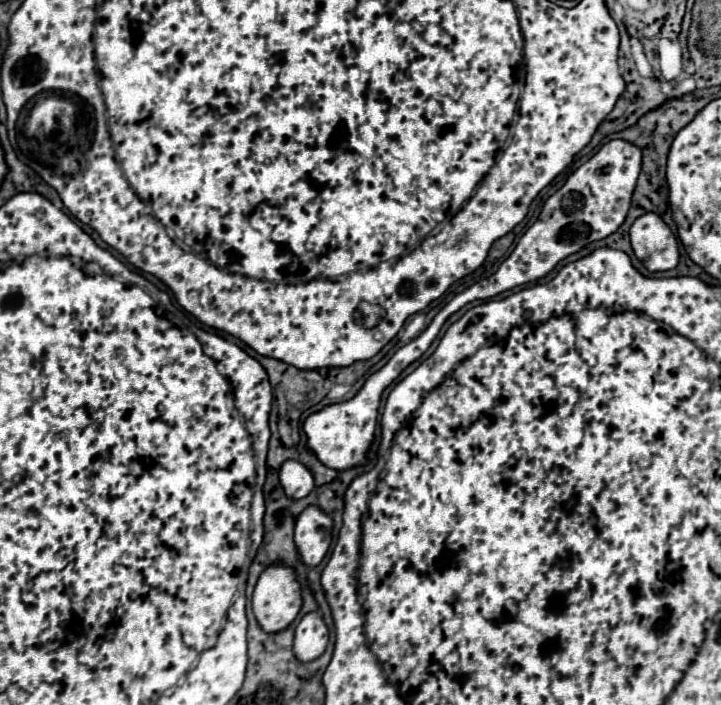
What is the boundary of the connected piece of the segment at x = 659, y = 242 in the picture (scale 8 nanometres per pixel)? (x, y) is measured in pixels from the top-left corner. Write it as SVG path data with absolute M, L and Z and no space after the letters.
M644 213L632 223L630 243L648 271L668 271L680 261L676 237L656 213Z

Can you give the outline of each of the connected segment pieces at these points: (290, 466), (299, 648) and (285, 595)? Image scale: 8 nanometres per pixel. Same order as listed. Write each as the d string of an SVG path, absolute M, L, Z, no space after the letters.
M286 461L280 467L280 485L288 497L300 499L300 497L306 497L314 489L314 475L304 463Z
M306 613L296 625L294 633L294 655L300 661L312 661L324 653L328 645L328 627L320 613Z
M282 563L268 565L258 577L254 597L252 597L252 609L260 627L268 633L282 631L296 619L300 607L302 607L302 593L300 593L300 583L296 579L296 569L286 567Z

